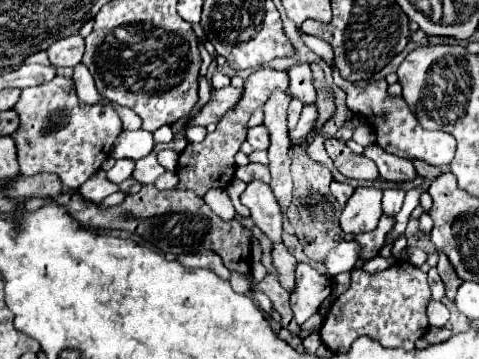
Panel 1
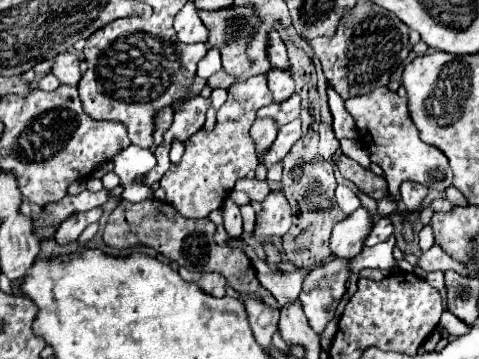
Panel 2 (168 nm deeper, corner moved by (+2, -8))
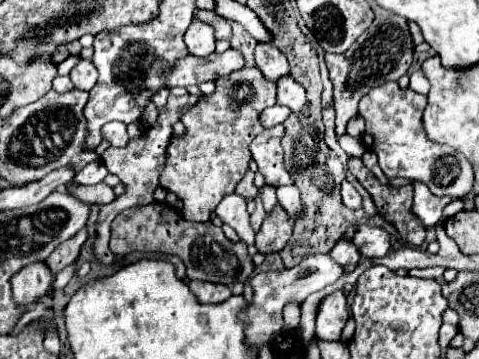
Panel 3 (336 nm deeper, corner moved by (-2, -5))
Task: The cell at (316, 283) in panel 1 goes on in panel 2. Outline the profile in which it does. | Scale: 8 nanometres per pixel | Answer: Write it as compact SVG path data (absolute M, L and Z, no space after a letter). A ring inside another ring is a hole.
M334 258L324 268L318 268L310 274L310 290L302 290L300 304L302 310L310 322L310 326L322 334L328 322L334 318L336 306L340 304L344 292L346 292L346 280L348 280L348 266L350 260L338 260Z

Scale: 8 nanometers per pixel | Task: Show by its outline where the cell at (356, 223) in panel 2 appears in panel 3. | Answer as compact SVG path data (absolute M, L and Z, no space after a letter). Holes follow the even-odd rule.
M340 237L340 239L336 241L336 245L334 245L334 249L330 251L330 255L332 255L340 265L344 265L344 269L348 269L348 271L352 271L352 269L358 265L358 261L360 261L360 251L358 251L358 247L352 243L352 239L346 239L346 237Z

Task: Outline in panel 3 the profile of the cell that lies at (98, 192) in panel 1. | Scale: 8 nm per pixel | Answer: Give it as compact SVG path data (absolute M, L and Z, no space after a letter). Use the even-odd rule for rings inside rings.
M80 229L74 237L70 237L70 239L64 241L64 243L60 243L60 245L52 251L52 255L46 259L46 265L50 267L50 271L52 271L52 273L58 273L58 271L62 271L68 263L72 263L72 261L80 255L80 247L86 243L86 239L88 239L88 231L86 231L86 229Z

